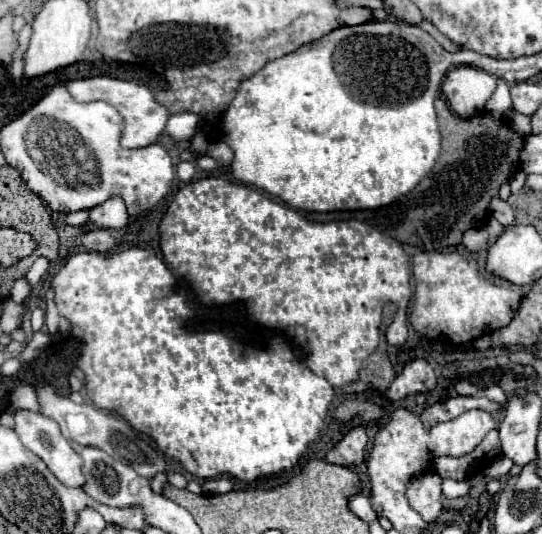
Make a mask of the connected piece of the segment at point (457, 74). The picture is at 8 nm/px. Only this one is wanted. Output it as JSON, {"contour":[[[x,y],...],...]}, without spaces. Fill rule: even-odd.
{"contour":[[[457,66],[443,80],[443,94],[461,118],[485,112],[485,102],[497,87],[496,78],[475,66]]]}

